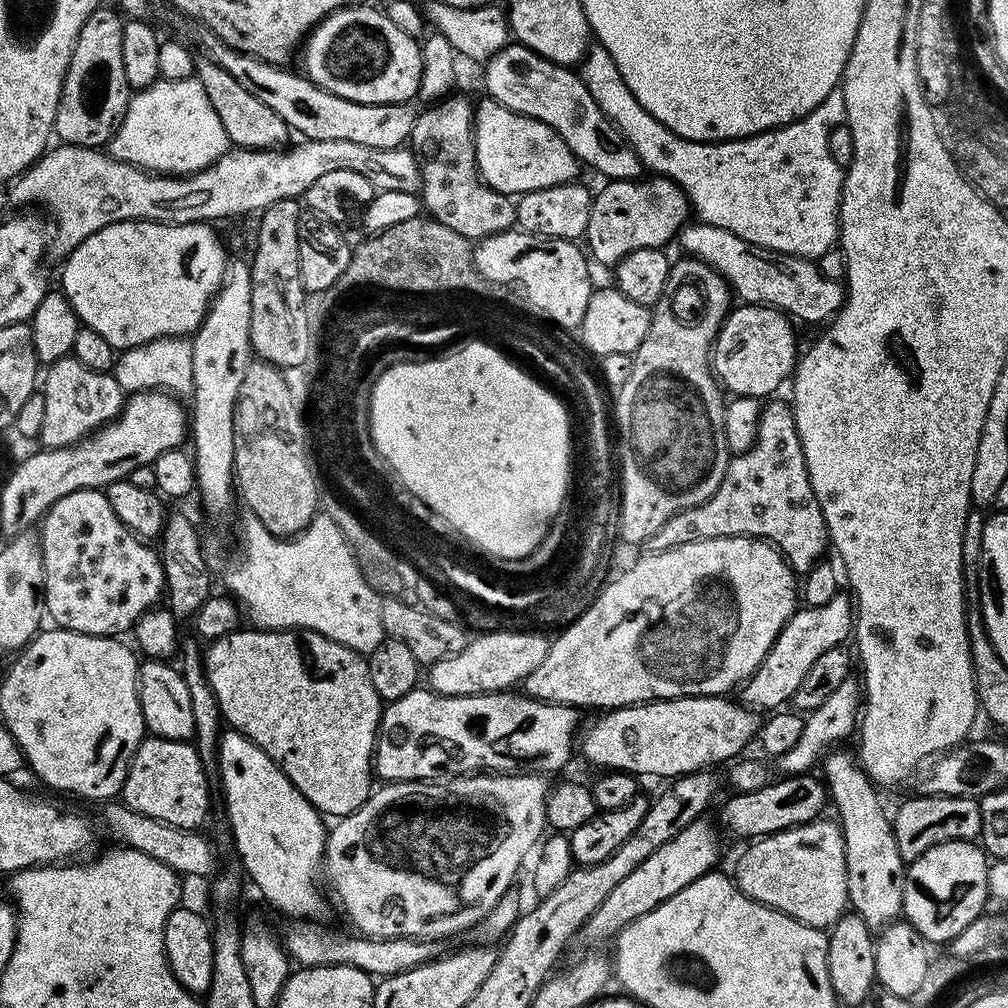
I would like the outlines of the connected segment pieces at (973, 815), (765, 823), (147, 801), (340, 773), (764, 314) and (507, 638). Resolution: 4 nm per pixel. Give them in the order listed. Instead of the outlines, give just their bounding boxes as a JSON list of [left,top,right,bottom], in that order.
[[892,794,982,862],[719,773,828,840],[122,735,208,830],[203,626,382,817],[712,303,798,397],[426,630,550,696]]

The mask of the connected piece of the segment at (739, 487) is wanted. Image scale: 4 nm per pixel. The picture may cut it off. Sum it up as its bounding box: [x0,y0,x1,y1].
[646,398,830,574]

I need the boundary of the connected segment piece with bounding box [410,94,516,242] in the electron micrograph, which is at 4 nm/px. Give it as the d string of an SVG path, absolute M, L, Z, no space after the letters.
M449 95L447 98L433 103L423 113L417 115L410 141L410 151L420 165L421 185L418 189L419 199L431 219L442 226L450 226L458 234L462 234L469 242L479 242L485 236L493 236L496 232L509 231L515 223L516 212L511 197L488 187L476 170L476 147L472 141L472 125L474 116L473 101L464 96Z

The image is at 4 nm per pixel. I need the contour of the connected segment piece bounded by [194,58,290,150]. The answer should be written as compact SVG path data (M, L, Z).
M207 58L197 59L194 76L202 82L202 90L206 90L206 98L210 98L210 106L214 106L215 112L218 113L218 119L228 135L229 145L237 148L276 150L289 143L288 123L278 118L278 114L274 114L274 110L270 110L266 102L254 98L250 90L245 90L236 79L226 74L222 66Z

